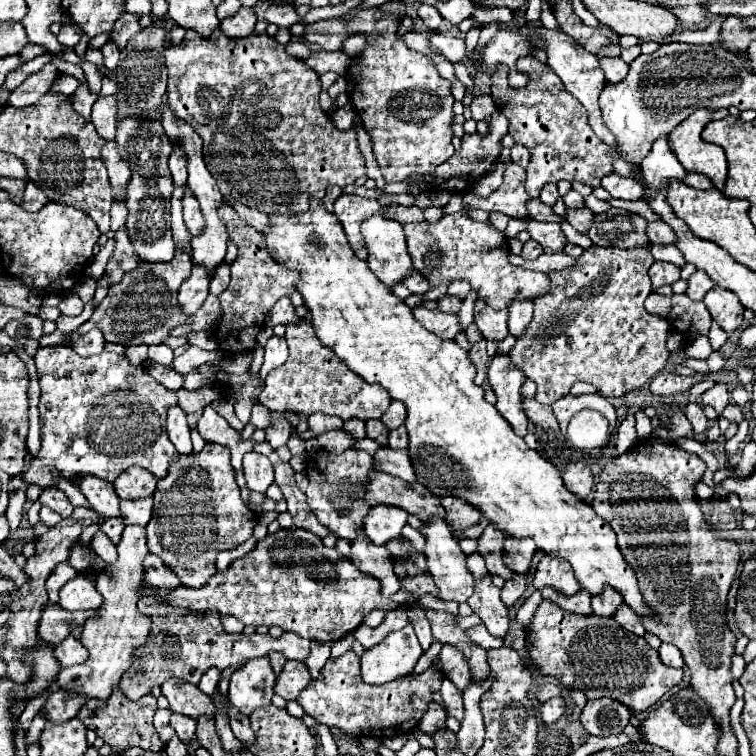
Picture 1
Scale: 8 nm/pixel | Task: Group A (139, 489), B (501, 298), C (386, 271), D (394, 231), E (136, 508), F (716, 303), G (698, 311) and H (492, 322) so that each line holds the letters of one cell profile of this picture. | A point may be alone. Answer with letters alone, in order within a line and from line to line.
A
B
C D
E
F
G
H

